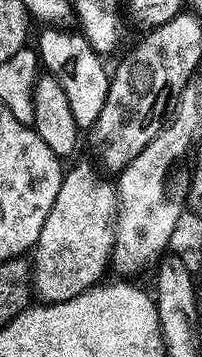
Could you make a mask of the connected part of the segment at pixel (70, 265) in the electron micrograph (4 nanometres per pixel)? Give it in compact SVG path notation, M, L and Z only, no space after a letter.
M88 166L65 173L54 208L30 254L30 286L41 303L74 300L101 281L100 273L110 264L115 213L116 188L111 181L96 178Z

